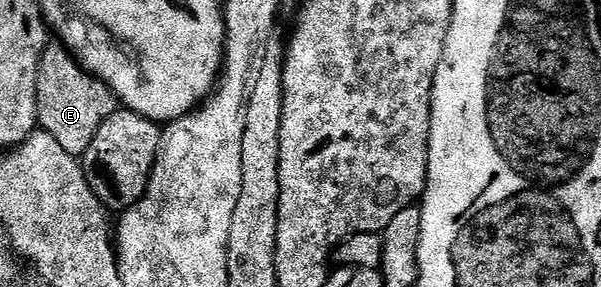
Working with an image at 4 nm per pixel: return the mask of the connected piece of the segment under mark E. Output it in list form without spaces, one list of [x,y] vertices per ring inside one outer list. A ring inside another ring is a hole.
[[[47,42],[40,57],[38,66],[38,80],[36,81],[36,105],[38,106],[38,127],[52,133],[52,138],[64,149],[64,153],[80,157],[92,145],[92,137],[96,137],[96,129],[112,117],[112,113],[119,110],[118,98],[110,92],[110,87],[99,82],[94,75],[79,66],[77,60],[61,43]]]

